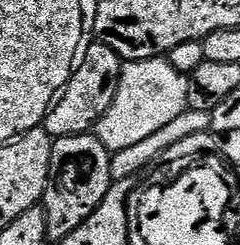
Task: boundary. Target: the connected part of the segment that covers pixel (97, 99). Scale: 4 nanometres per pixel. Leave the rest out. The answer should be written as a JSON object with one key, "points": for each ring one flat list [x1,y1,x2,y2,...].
{"points":[[99,42,85,47,68,85,56,97,48,113,44,115,43,129,49,136,73,136,83,132,92,132,96,124,110,110,110,102,114,102,114,94,118,94,118,78,122,61,120,55,110,46]]}

